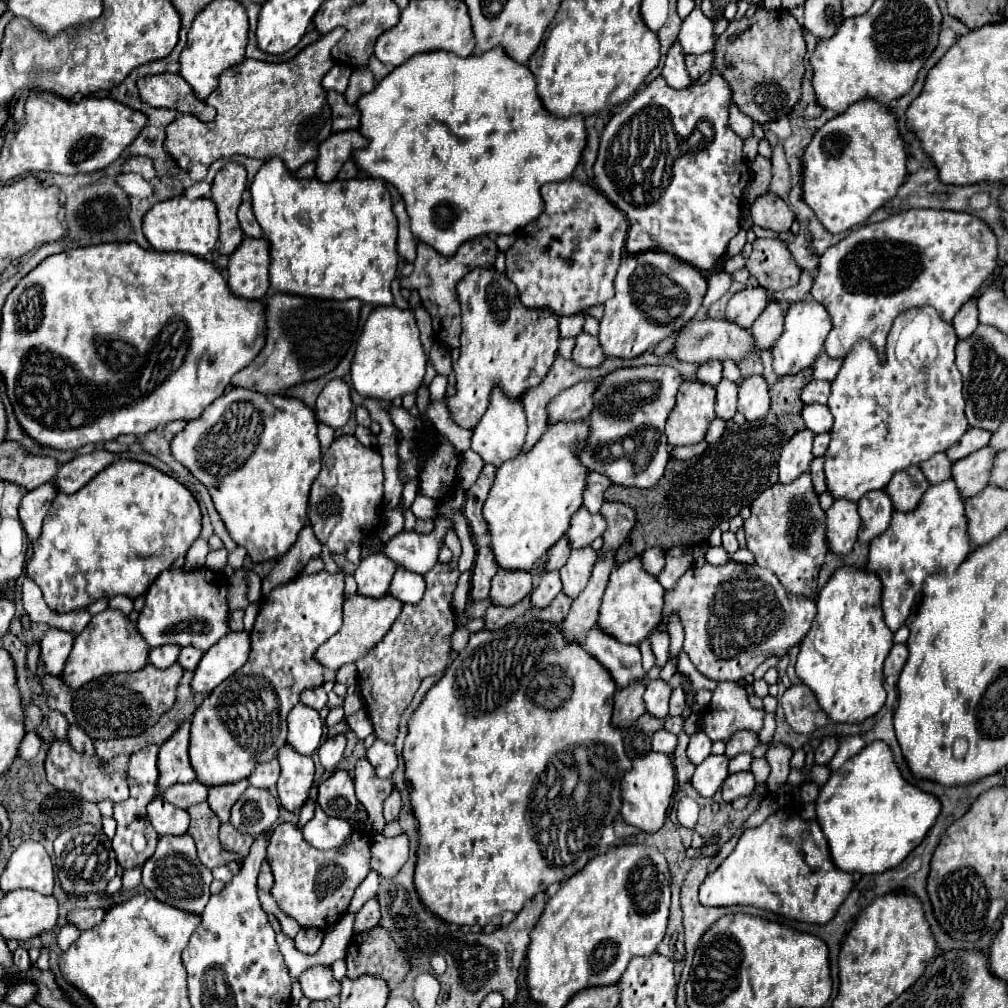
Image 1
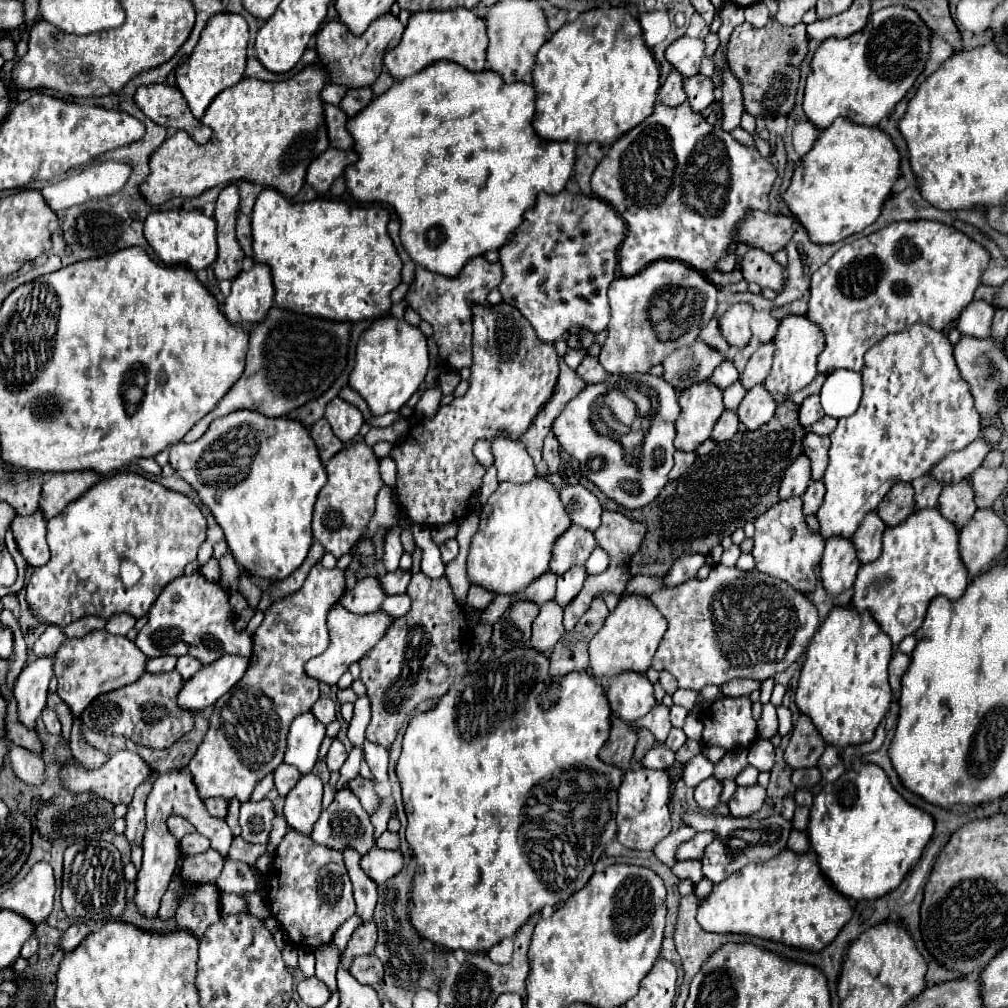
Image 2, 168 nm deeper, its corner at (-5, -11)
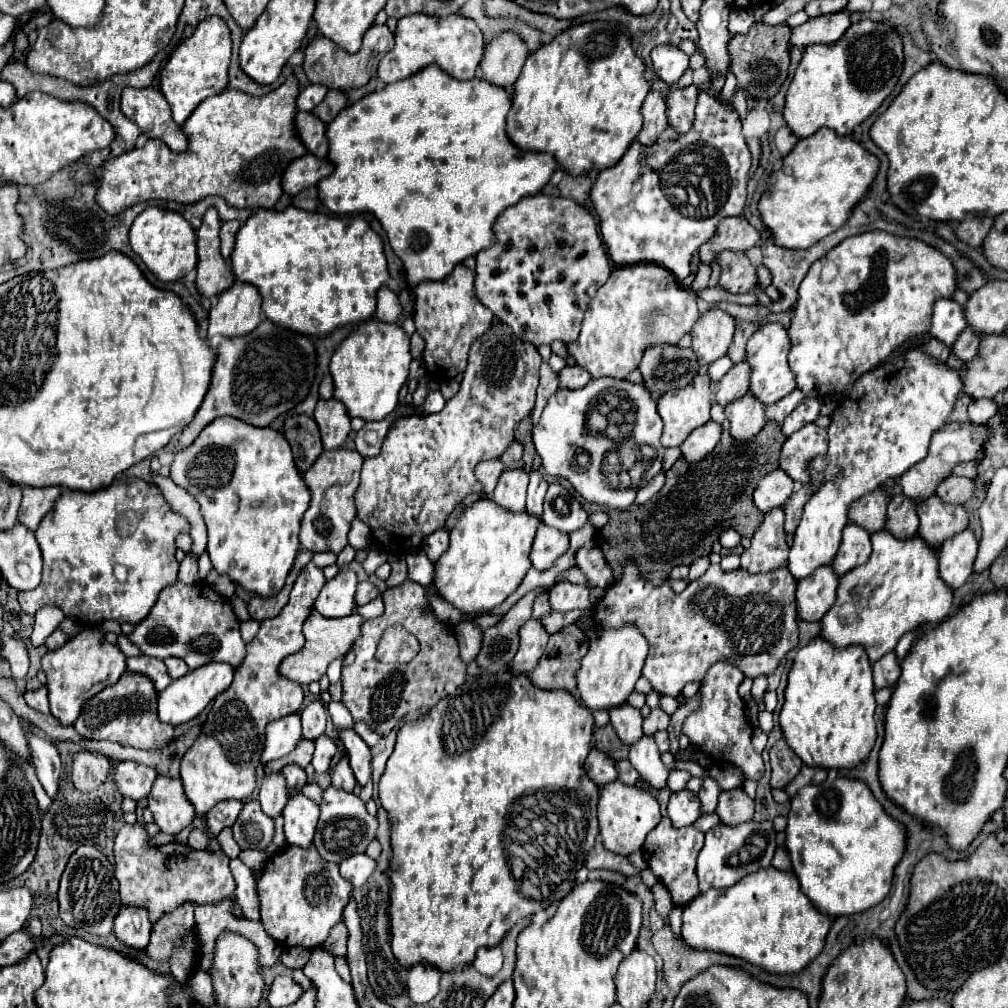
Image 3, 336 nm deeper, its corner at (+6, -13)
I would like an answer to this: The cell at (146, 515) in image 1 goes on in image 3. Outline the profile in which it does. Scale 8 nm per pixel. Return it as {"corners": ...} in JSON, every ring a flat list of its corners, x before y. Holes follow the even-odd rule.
{"corners":[[120,477,110,487,94,493,62,489,60,499,36,529,44,557,42,581,36,589,18,593,20,607,28,615,34,615,44,605,58,605,66,617,82,623,114,619,118,623,136,625,150,613,158,593,176,583,178,561,174,559,174,539,178,533,188,531,190,523,186,517,170,509,156,485,138,477],[116,563,128,569,126,581,116,581],[88,577,90,609,102,607,102,611,88,611],[98,591,102,591,102,597],[98,599,102,599,102,603]]}

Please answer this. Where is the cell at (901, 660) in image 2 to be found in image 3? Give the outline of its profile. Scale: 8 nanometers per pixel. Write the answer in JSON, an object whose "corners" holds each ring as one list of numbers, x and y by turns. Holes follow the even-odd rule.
{"corners":[[888,653,886,657,878,659,874,665,874,687,876,689,884,689,884,687,890,687,898,681,900,677,900,663,896,659,894,653]]}

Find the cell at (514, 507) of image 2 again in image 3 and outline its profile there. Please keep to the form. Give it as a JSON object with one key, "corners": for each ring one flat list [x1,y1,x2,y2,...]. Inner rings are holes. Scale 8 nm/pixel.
{"corners":[[480,499,466,507,450,531,446,553,434,563,432,585,436,593,468,615,488,613,500,605,516,591,532,567,530,547,540,523,542,521,538,517,530,517,528,513,504,511,490,499]]}

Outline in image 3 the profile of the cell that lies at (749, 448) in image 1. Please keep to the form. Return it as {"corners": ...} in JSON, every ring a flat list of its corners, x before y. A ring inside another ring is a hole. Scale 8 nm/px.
{"corners":[[768,421,746,445,734,441,728,431,722,431,714,453,702,461,688,463,680,457,680,463,666,473,666,483,660,493,648,503,632,503,622,511,608,509,610,521,596,533,594,543,602,549,614,577,620,579,622,565,626,563,624,557,634,553,640,561,642,575,650,583,662,585,670,577,674,565,690,565,694,559,710,555,712,541,728,527,734,527,742,537,750,539,764,519,764,513,752,503,752,493,758,481,778,467,780,443,784,439,780,425,774,421]]}

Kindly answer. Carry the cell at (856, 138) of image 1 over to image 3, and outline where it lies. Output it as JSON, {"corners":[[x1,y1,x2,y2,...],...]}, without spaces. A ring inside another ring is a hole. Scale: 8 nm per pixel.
{"corners":[[822,127,814,135,798,139,796,147,784,157,782,169,778,169,768,177,766,193,758,201,762,223,766,225,766,229,770,229,774,245,786,249,808,249,822,237,840,229,848,221,848,215,852,213,854,205,870,189,876,171,878,171,878,159,872,153,868,153,860,143,852,141,850,137,838,137,832,129]]}

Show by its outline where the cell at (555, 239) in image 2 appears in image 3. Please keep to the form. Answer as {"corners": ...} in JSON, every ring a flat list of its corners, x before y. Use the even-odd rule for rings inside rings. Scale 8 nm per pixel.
{"corners":[[536,193,502,211,492,231,496,235,496,243,476,255,474,295,478,301,484,303,494,317,510,325,514,335,522,341,534,343,536,347,550,345,554,341,574,343,580,335,590,299,610,277,610,259,602,243,596,217,572,199]]}

